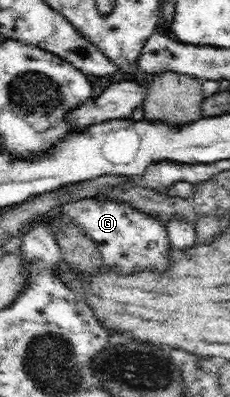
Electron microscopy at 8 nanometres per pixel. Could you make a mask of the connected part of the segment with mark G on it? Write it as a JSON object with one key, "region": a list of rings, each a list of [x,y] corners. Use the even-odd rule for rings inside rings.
{"region":[[[81,199],[69,201],[58,210],[89,235],[99,246],[103,264],[123,274],[141,270],[163,272],[169,268],[169,238],[164,222],[115,199]]]}

